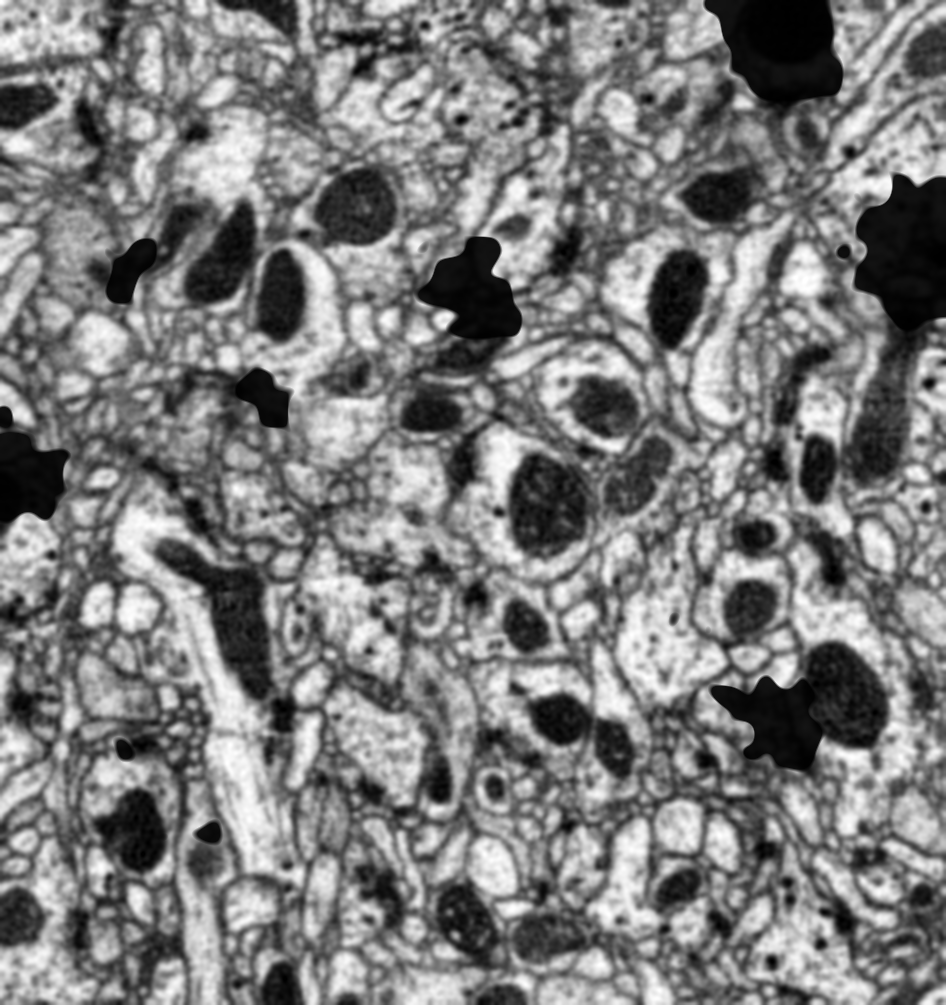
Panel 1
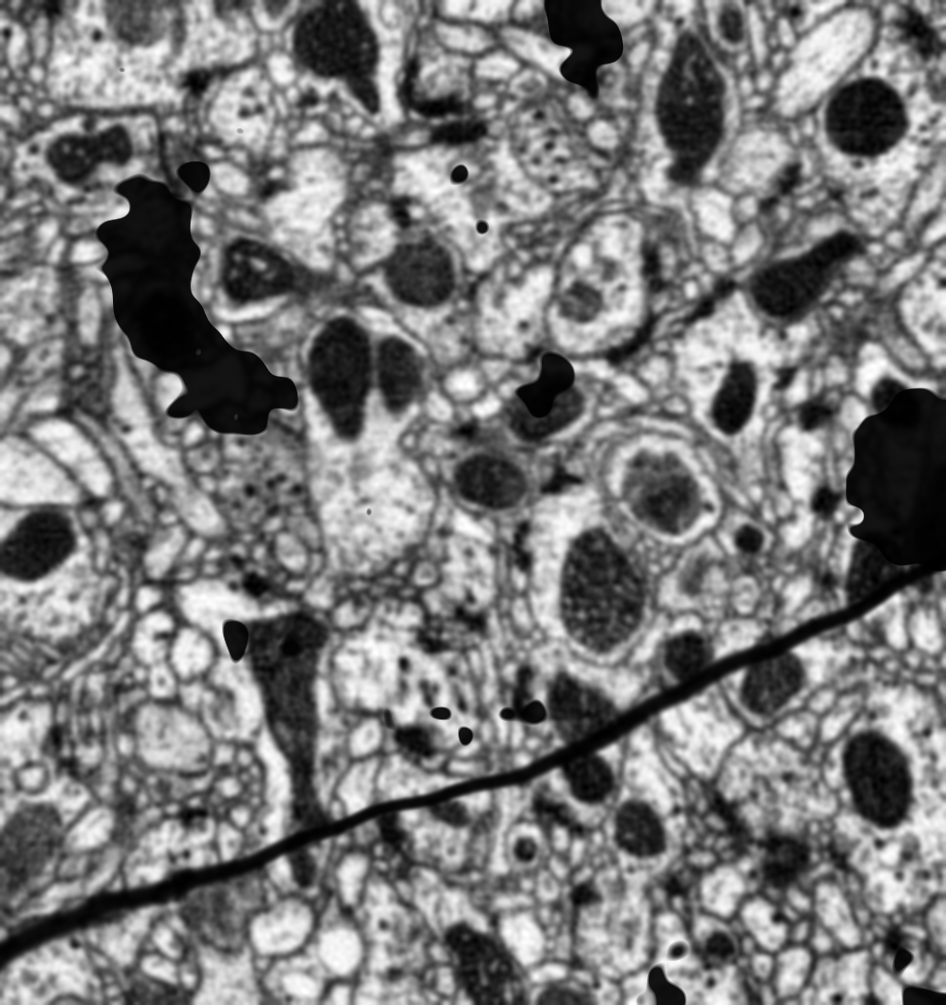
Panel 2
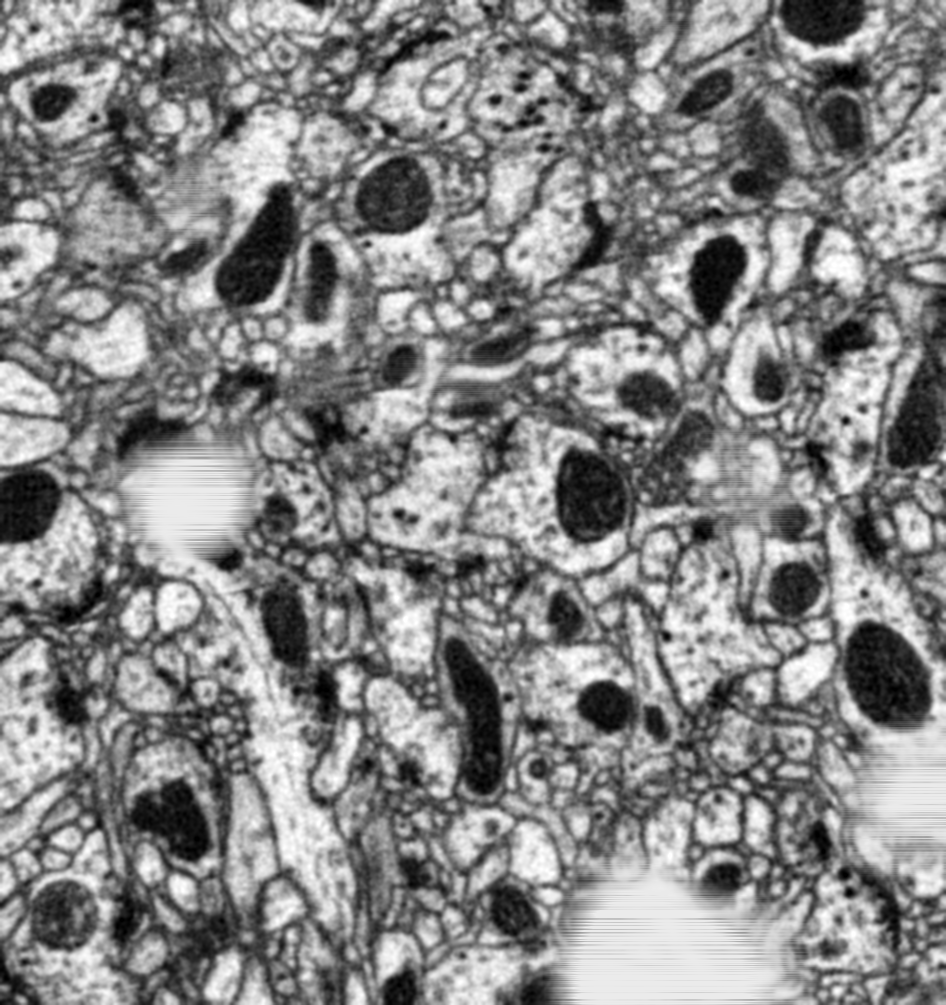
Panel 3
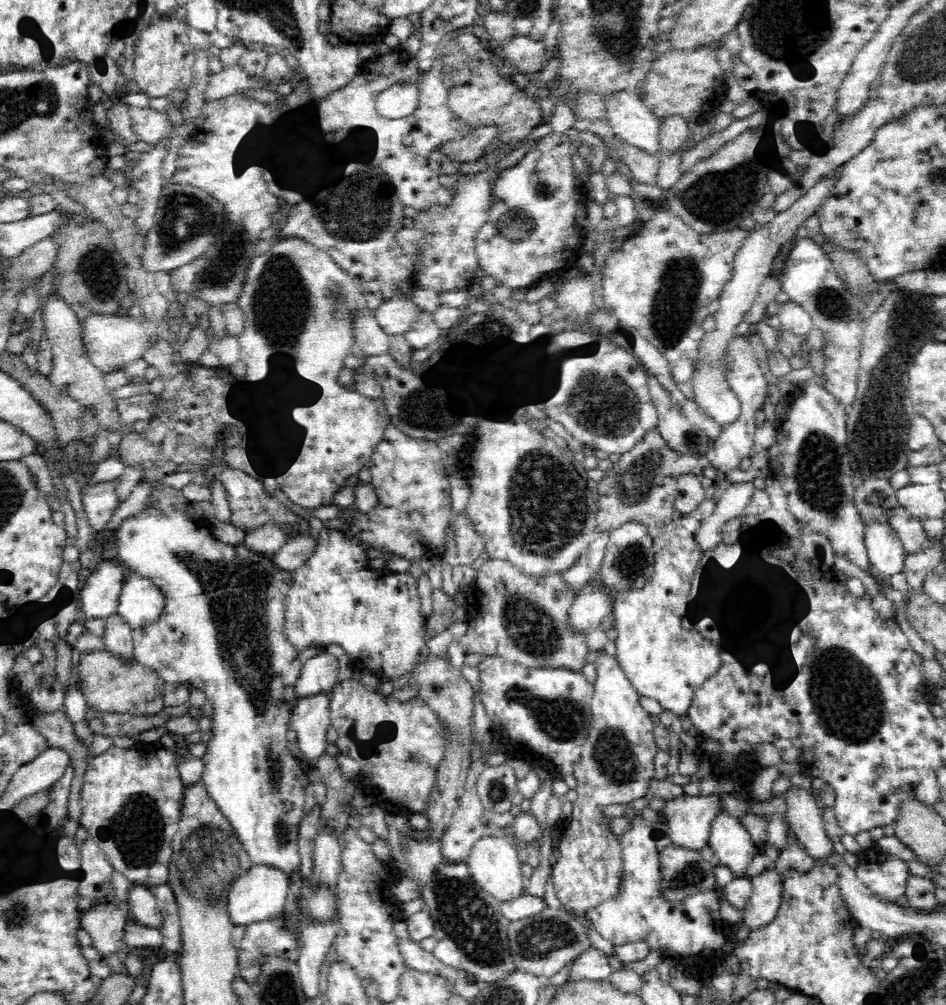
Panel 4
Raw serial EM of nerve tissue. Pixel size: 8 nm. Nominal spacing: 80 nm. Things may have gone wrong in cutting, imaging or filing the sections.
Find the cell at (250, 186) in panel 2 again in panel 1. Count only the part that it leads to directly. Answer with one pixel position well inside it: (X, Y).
(141, 124)

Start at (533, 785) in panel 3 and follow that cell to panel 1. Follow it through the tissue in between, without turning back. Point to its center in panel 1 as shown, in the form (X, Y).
(492, 787)

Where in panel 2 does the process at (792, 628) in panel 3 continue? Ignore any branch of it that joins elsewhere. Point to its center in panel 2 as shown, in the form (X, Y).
(802, 729)

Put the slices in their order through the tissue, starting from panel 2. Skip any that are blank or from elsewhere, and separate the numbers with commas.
2, 4, 1, 3

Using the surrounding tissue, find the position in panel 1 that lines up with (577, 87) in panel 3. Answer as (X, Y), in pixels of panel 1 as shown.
(542, 100)

